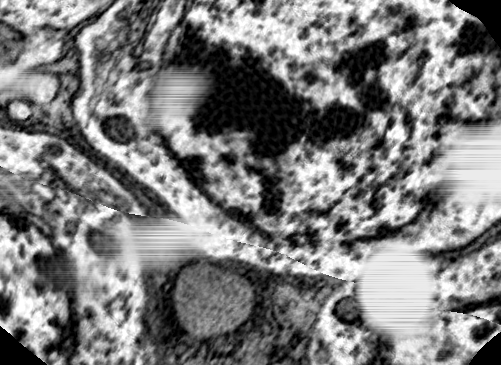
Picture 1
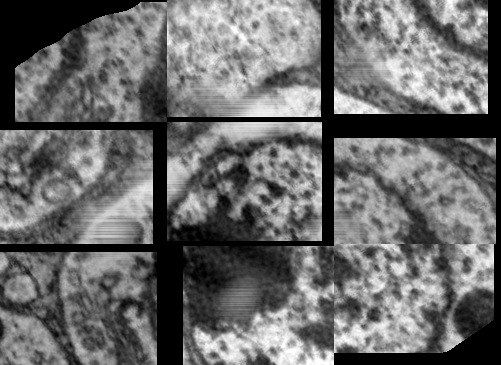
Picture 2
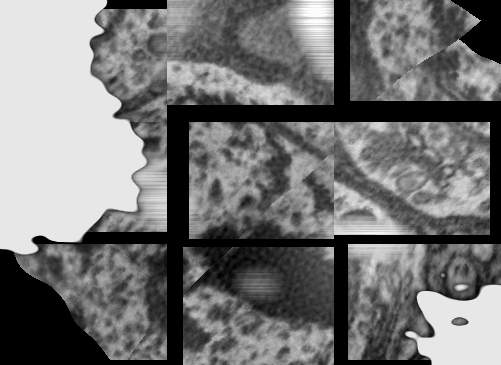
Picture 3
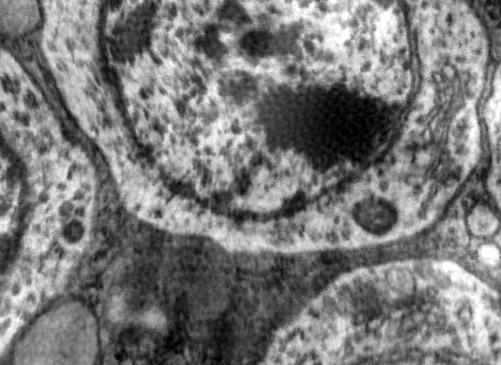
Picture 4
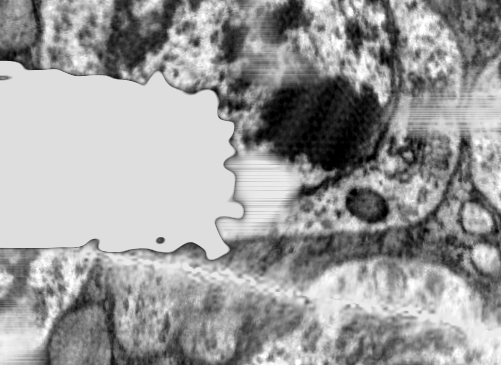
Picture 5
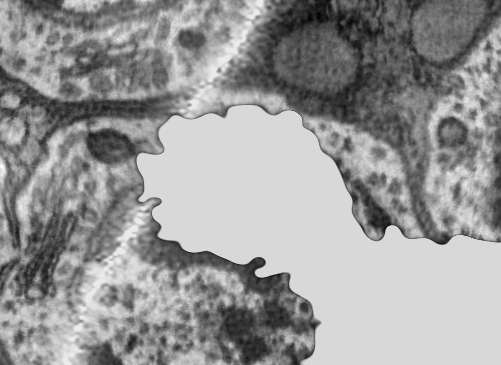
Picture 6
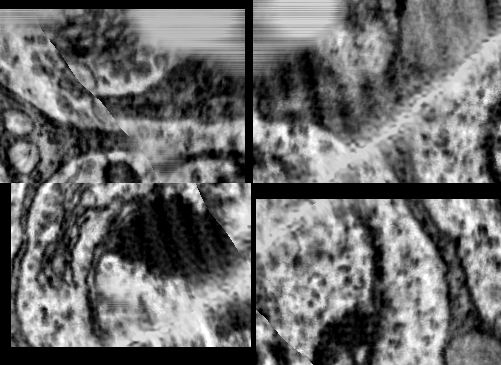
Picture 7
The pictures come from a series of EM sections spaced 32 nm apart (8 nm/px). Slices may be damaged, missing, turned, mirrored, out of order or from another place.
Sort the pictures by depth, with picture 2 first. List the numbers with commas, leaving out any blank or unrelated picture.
2, 5, 7, 4, 3, 6, 1

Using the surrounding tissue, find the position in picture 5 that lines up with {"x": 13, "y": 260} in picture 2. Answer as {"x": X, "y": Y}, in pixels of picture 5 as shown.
{"x": 469, "y": 247}

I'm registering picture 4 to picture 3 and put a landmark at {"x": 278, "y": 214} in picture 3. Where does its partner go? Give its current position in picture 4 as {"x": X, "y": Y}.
{"x": 274, "y": 163}

